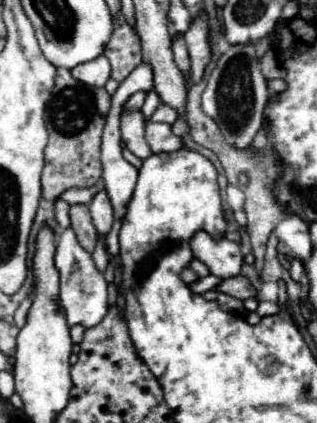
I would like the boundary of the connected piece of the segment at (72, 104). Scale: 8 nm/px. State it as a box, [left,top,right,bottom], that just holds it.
[41,68,111,202]

